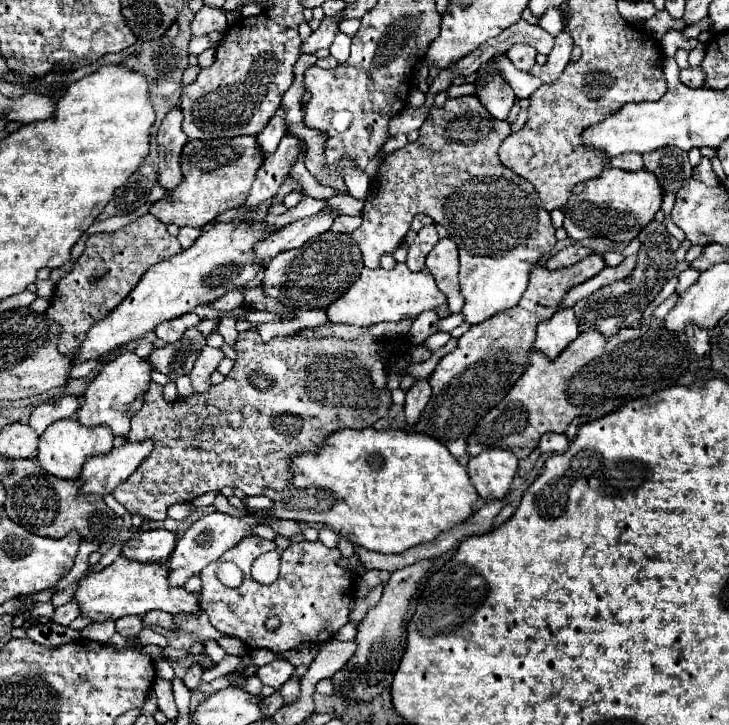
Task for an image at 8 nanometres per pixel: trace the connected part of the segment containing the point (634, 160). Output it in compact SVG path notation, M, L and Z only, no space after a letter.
M622 154L622 156L616 156L614 160L610 160L610 164L614 168L620 168L620 170L638 172L638 170L642 170L642 156L638 156L638 154Z

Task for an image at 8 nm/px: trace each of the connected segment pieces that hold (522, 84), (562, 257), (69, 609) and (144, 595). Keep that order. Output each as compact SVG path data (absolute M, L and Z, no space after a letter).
M498 56L498 62L500 62L500 70L504 74L504 78L508 80L508 84L512 84L514 92L516 92L516 98L518 100L524 100L524 98L530 98L532 92L536 88L542 86L542 80L534 78L532 74L524 74L524 72L518 72L512 62L506 58L506 56Z
M570 244L570 246L562 248L560 252L552 254L552 256L548 258L546 266L548 266L550 270L556 270L556 268L562 268L562 266L570 266L570 264L578 262L578 260L582 260L582 258L584 258L584 256L588 256L588 254L594 254L594 250L592 250L592 248L588 248L588 246Z
M64 604L64 606L60 606L60 608L56 608L54 610L54 616L52 616L52 622L56 622L56 624L60 624L60 626L68 626L74 618L78 618L80 616L80 612L78 612L78 606L76 604Z
M118 556L110 566L100 572L90 572L78 582L78 590L72 602L80 606L82 616L92 622L104 622L108 618L118 620L130 614L146 614L150 610L164 610L170 614L192 614L198 610L198 596L188 594L184 588L166 588L166 564L162 562L134 562Z

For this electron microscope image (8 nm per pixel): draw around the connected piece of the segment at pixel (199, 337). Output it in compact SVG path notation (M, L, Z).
M202 320L202 324L198 328L190 328L190 332L182 336L182 340L152 350L148 362L156 370L166 374L170 380L176 380L182 374L190 374L192 364L204 346L204 338L214 330L216 330L216 320Z

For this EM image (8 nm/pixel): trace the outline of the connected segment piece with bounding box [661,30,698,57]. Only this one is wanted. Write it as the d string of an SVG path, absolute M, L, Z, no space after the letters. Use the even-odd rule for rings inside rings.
M676 30L668 32L661 40L661 47L664 53L670 57L674 56L678 48L686 48L686 50L690 52L694 46L698 46L698 38L684 38L684 36L682 36L680 32L676 32Z

